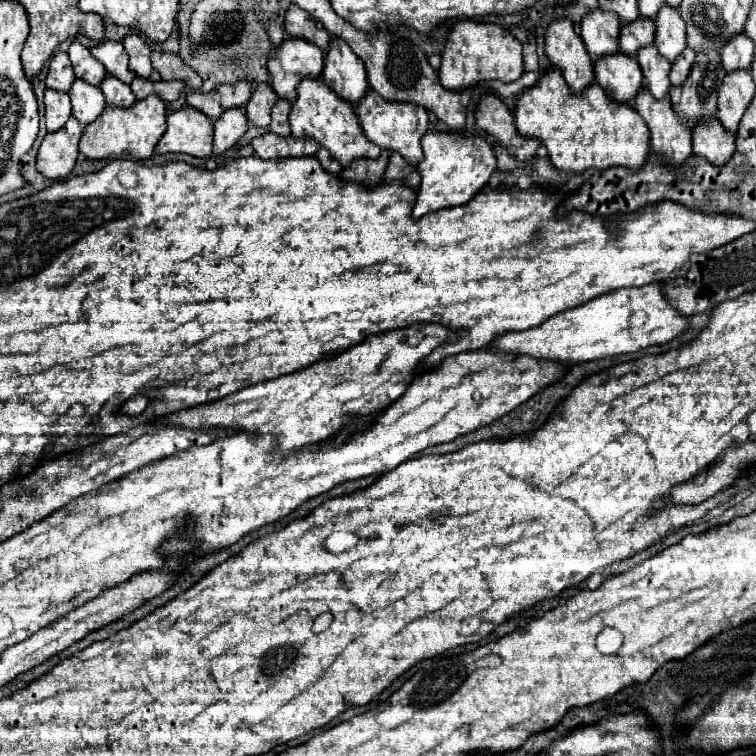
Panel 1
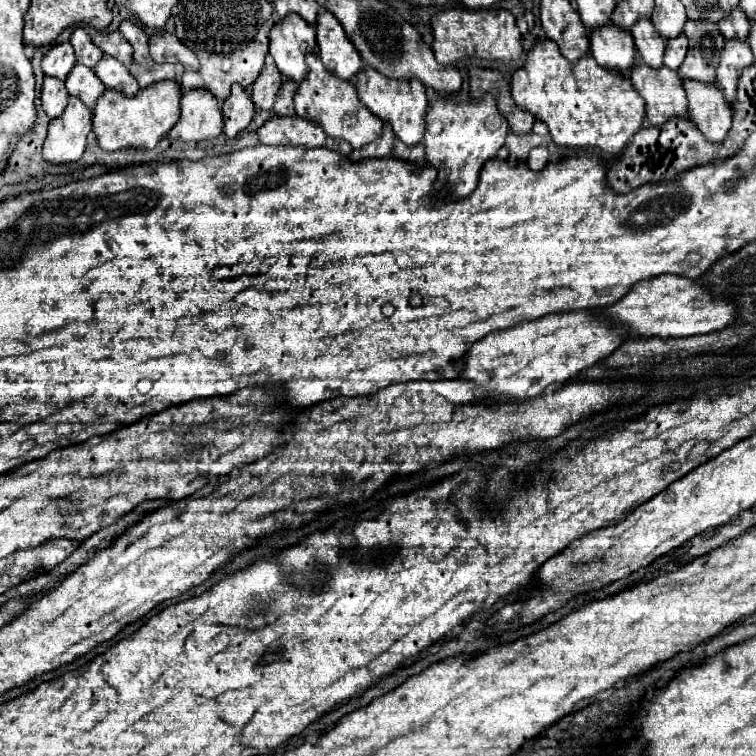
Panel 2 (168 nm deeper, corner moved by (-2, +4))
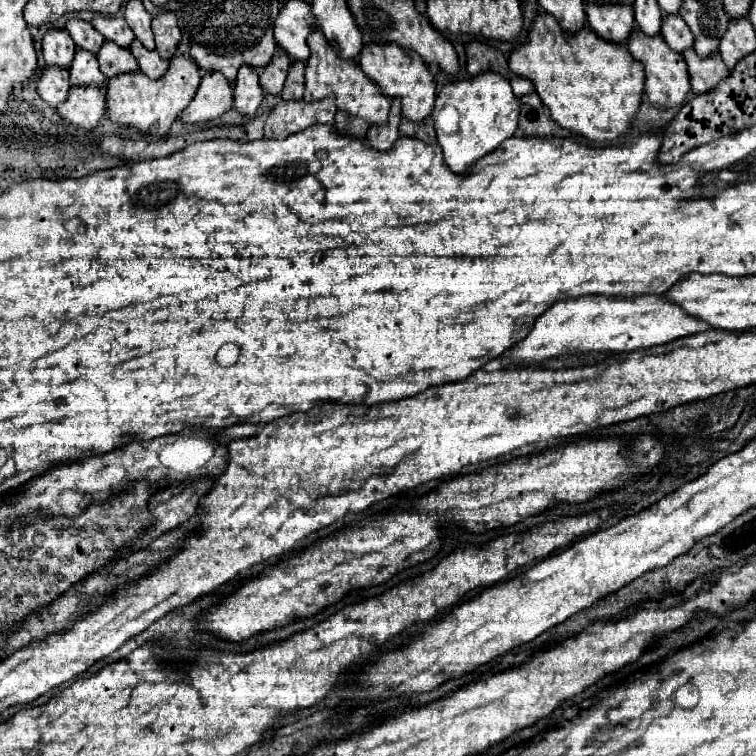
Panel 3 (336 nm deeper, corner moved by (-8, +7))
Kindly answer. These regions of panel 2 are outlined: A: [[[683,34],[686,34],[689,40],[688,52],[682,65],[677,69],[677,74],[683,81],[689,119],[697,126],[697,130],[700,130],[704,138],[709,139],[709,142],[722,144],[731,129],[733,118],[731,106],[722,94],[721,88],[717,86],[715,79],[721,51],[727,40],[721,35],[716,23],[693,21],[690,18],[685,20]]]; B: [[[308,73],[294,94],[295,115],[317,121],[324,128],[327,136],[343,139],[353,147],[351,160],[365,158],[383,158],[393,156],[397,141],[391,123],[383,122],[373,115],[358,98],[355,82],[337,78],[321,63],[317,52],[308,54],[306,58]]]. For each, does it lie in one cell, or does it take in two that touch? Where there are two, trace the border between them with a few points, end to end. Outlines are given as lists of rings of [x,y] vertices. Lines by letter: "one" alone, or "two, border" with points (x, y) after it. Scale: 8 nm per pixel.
A: two, border (683, 81), (691, 78), (694, 81), (701, 81), (705, 84), (715, 82)
B: two, border (384, 122), (381, 133), (377, 138), (353, 150)

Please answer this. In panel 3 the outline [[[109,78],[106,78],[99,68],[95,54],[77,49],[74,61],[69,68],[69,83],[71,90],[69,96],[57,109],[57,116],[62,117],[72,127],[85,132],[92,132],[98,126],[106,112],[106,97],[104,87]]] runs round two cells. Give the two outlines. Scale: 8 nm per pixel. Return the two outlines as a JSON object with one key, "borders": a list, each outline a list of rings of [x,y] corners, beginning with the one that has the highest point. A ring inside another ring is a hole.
{"borders":[[[[77,49],[74,61],[69,68],[69,83],[71,87],[104,88],[109,78],[106,78],[99,68],[95,54]]],[[[71,87],[69,96],[57,109],[57,116],[62,117],[72,127],[85,132],[92,132],[106,112],[104,88]]]]}

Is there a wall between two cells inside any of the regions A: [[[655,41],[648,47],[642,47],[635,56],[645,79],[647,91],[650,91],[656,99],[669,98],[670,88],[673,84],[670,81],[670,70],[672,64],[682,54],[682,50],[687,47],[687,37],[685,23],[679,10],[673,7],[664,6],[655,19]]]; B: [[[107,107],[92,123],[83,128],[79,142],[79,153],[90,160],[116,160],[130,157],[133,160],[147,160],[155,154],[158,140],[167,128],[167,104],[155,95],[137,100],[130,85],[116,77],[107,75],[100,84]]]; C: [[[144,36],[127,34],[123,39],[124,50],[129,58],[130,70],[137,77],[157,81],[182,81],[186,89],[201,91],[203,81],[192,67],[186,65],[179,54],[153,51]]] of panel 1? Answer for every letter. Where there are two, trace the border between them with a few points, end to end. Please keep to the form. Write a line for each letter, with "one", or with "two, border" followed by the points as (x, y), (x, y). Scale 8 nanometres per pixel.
A: two, border (653, 45), (661, 55), (671, 64)
B: two, border (136, 99), (127, 107), (107, 106)
C: two, border (153, 51), (150, 54), (150, 63), (161, 79)

